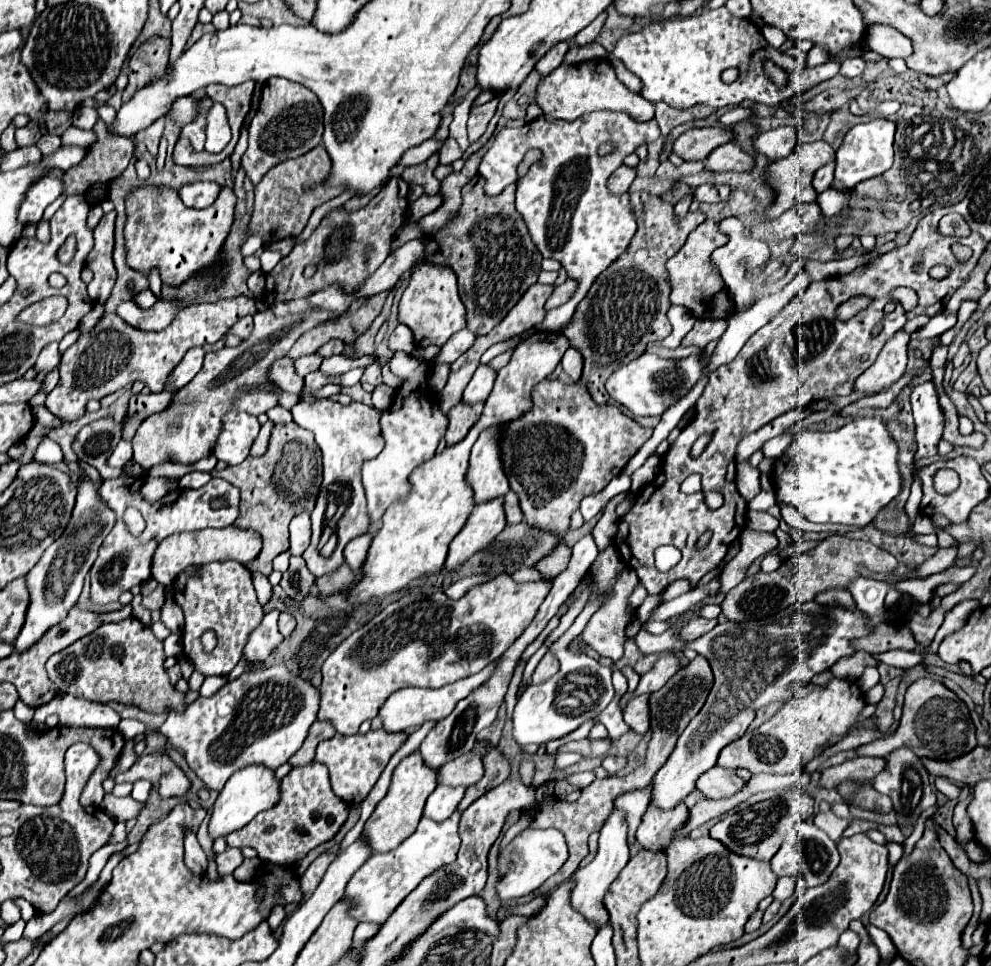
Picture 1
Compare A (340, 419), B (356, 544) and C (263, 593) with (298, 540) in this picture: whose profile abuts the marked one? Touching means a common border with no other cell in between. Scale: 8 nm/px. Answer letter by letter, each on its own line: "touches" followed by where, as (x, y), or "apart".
A: touches (311, 534)
B: apart
C: apart

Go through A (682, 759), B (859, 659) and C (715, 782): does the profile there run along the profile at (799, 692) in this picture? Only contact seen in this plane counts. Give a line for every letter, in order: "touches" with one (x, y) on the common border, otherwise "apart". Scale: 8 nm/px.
A: touches (728, 744)
B: touches (844, 678)
C: touches (725, 768)

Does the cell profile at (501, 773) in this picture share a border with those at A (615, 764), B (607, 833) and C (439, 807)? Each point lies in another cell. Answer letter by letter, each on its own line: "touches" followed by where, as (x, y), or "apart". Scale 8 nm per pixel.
A: apart
B: apart
C: touches (461, 798)

